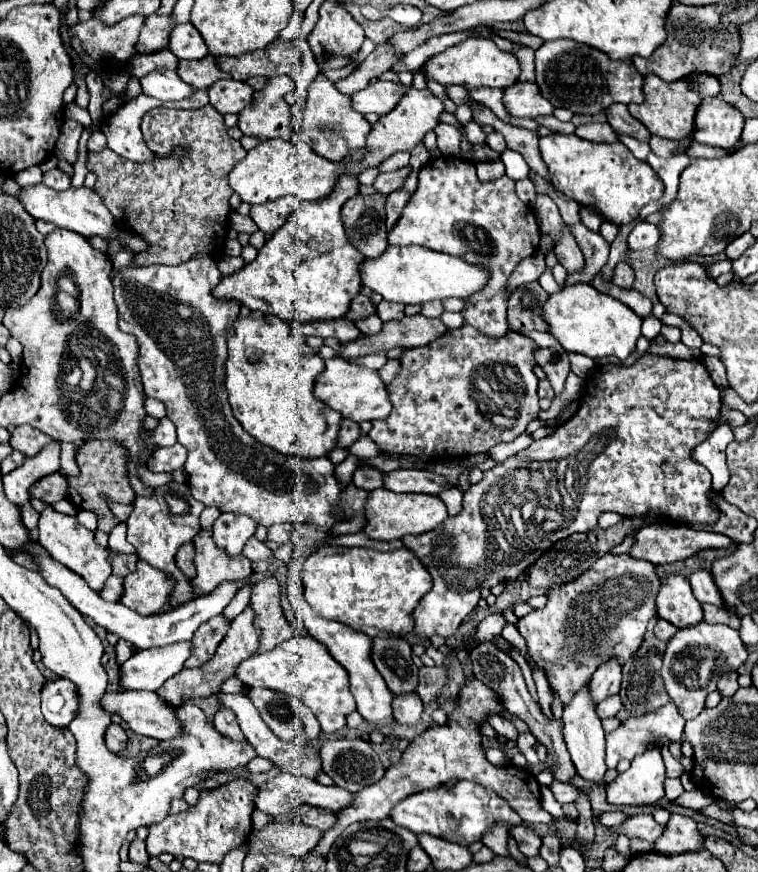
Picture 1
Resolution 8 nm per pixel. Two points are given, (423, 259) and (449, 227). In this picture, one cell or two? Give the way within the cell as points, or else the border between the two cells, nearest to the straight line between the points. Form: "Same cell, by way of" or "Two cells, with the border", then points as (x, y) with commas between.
Two cells, with the border (389, 244), (397, 246), (421, 245), (426, 247), (426, 249), (459, 257), (466, 261), (466, 263), (471, 263), (478, 267), (482, 266), (486, 269)

